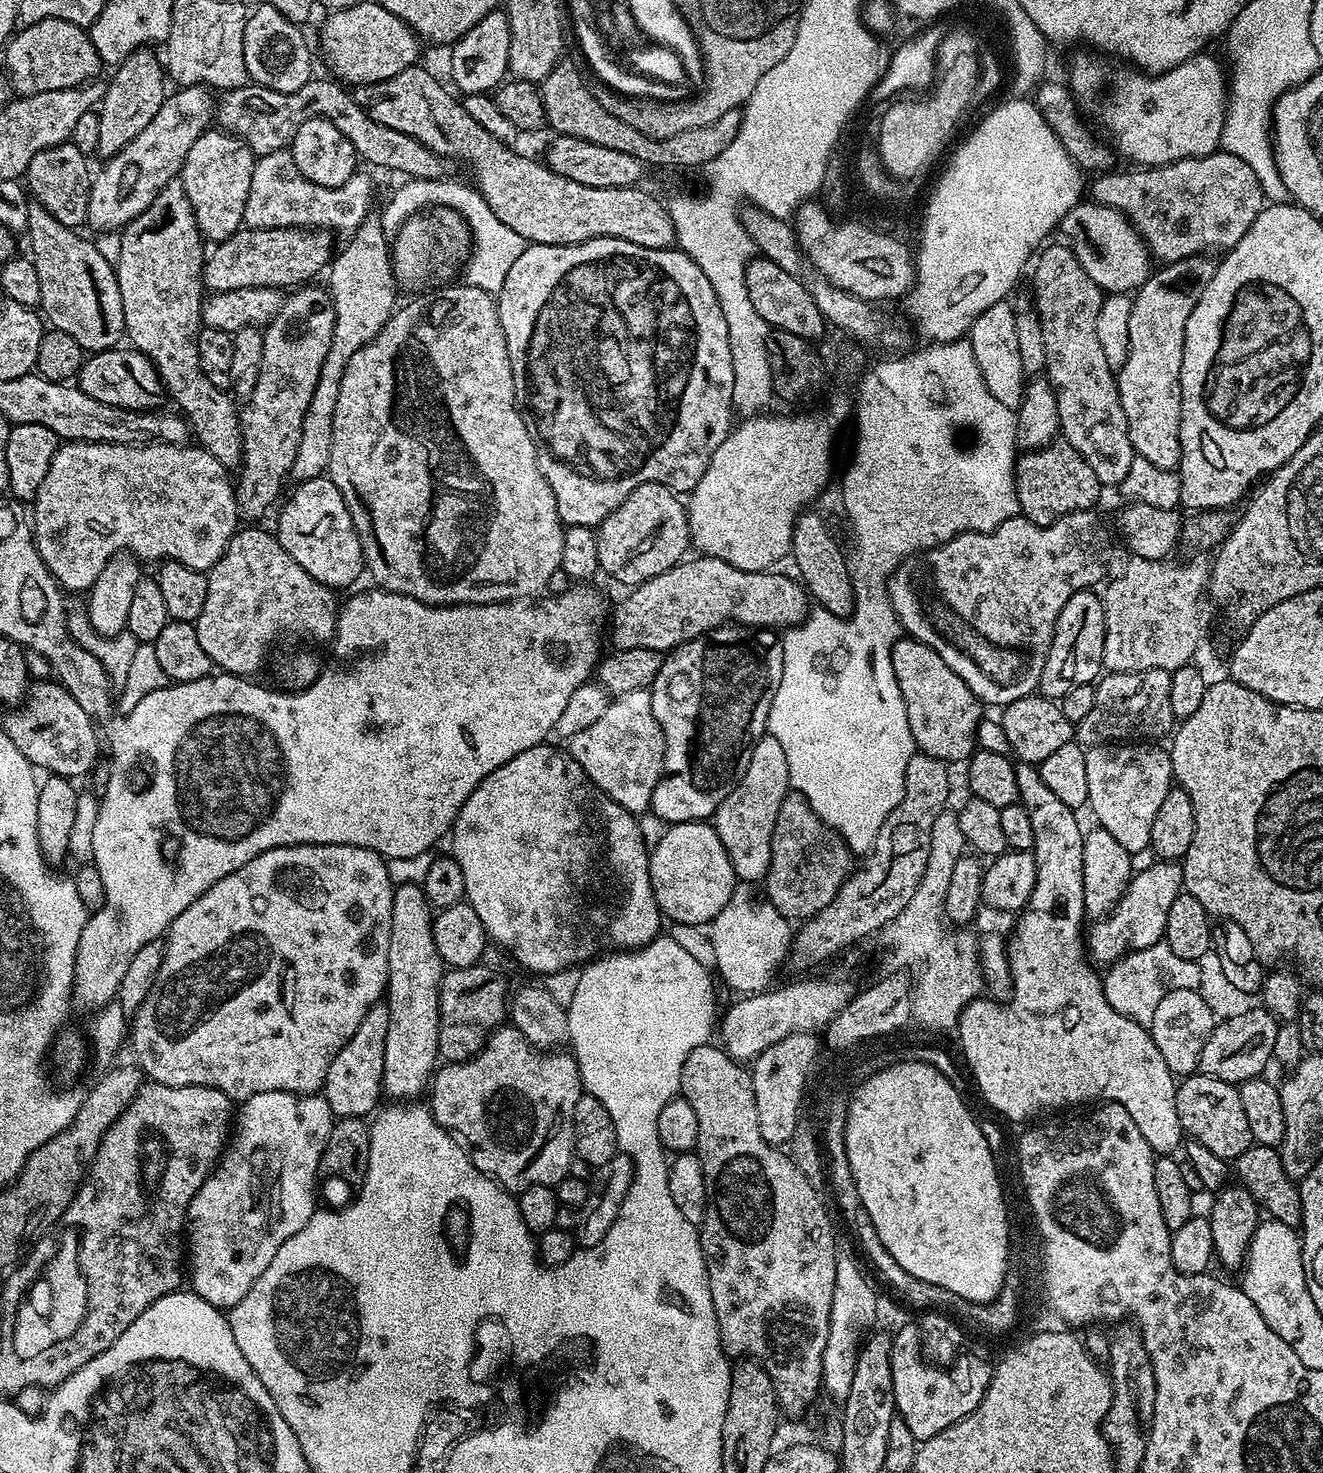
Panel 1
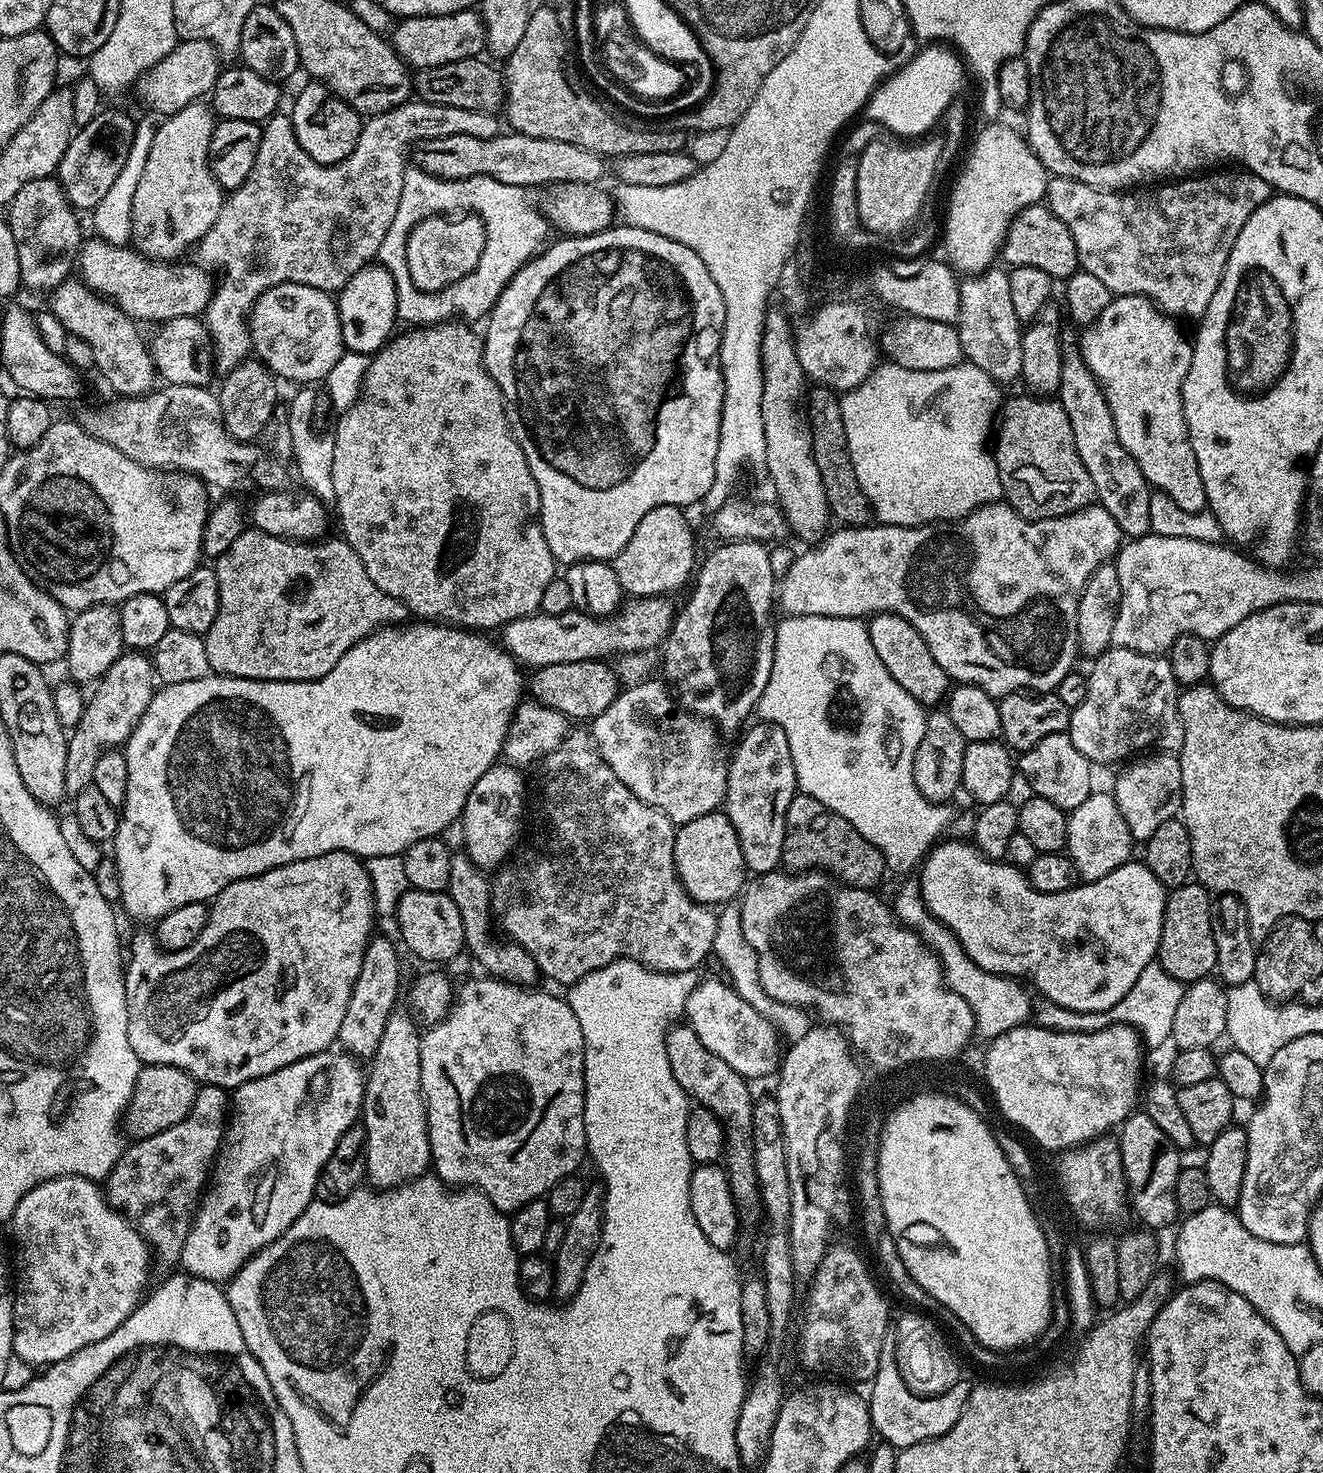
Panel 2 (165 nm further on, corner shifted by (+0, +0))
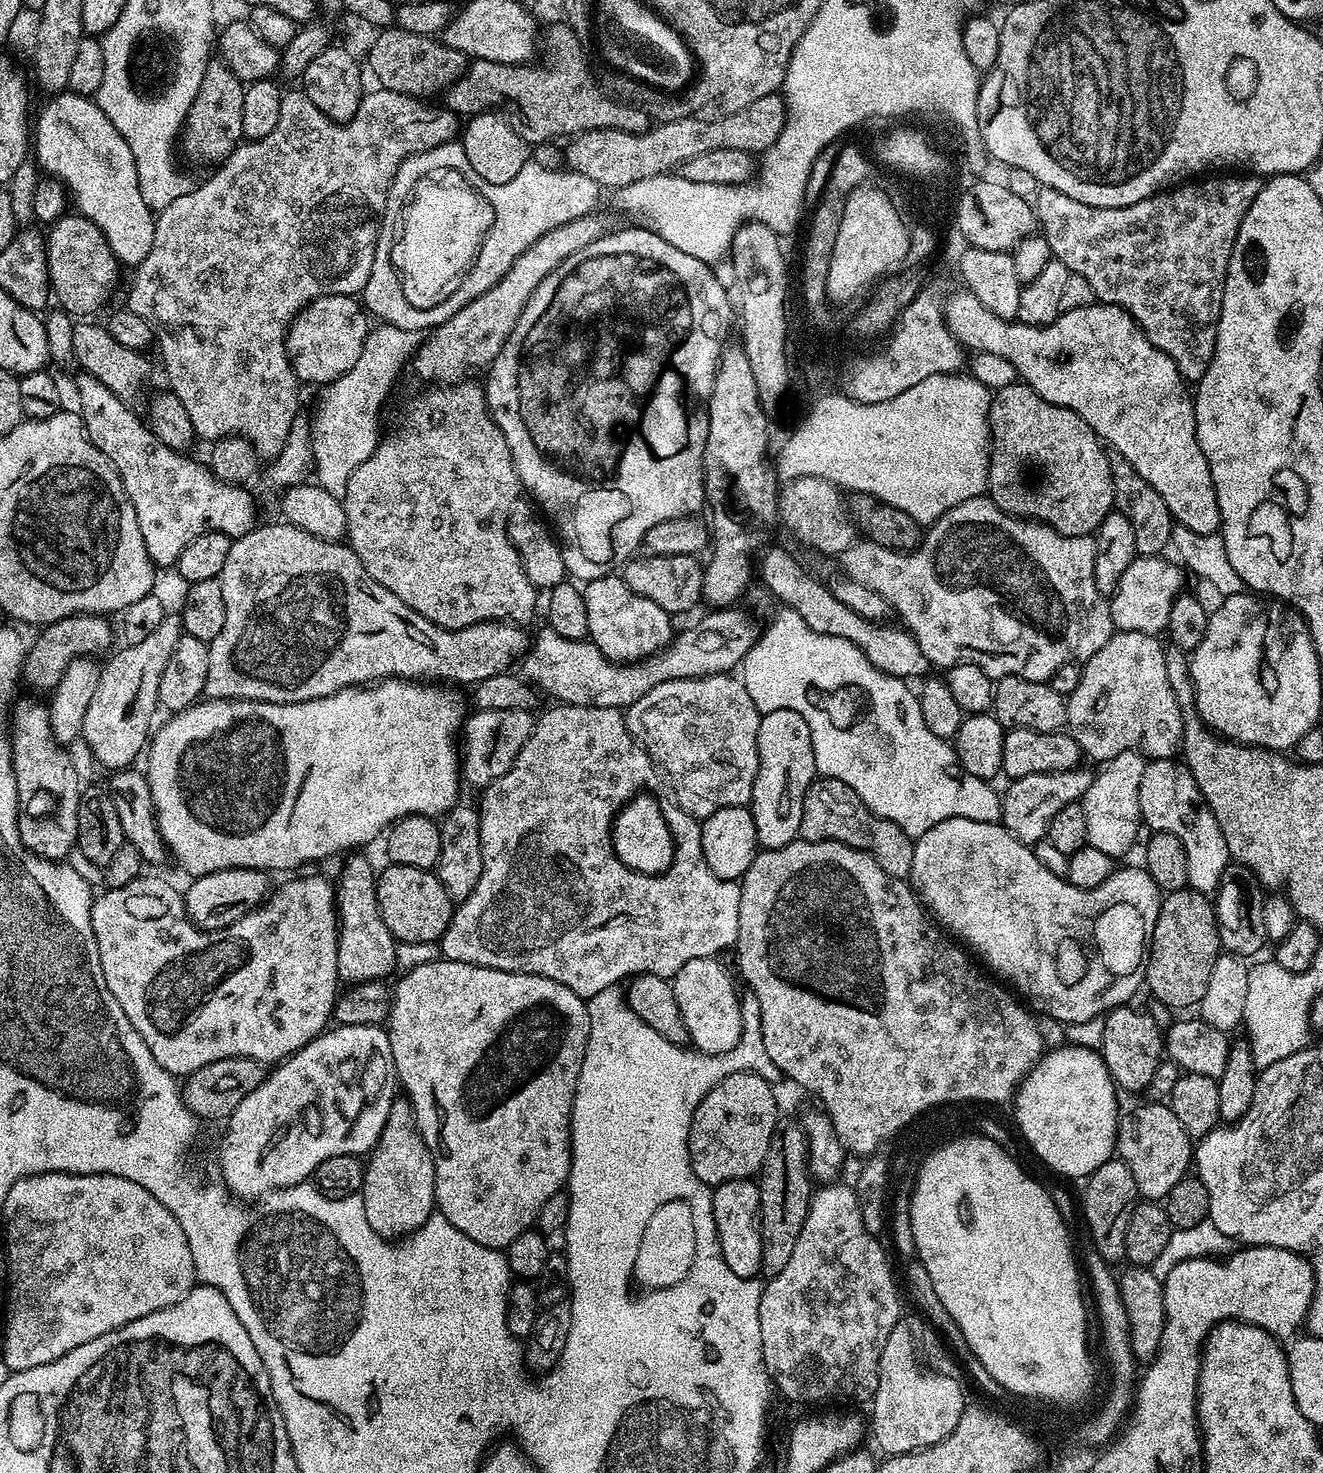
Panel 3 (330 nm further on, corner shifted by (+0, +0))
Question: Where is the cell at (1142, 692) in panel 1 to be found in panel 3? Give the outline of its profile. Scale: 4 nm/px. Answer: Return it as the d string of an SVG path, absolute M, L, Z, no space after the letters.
M1113 631L1110 642L1106 642L1106 646L1102 646L1102 650L1098 650L1088 660L1082 664L1082 682L1078 682L1077 688L1067 696L1068 702L1068 722L1066 731L1068 735L1074 738L1074 742L1078 742L1081 753L1085 757L1088 756L1097 762L1103 762L1114 758L1123 752L1139 752L1145 758L1153 760L1171 760L1179 757L1182 752L1184 742L1184 716L1180 713L1178 706L1178 698L1174 698L1174 690L1170 690L1170 674L1166 674L1166 658L1164 657L1165 645L1159 644L1159 639L1150 634L1142 634L1141 632L1121 632Z

